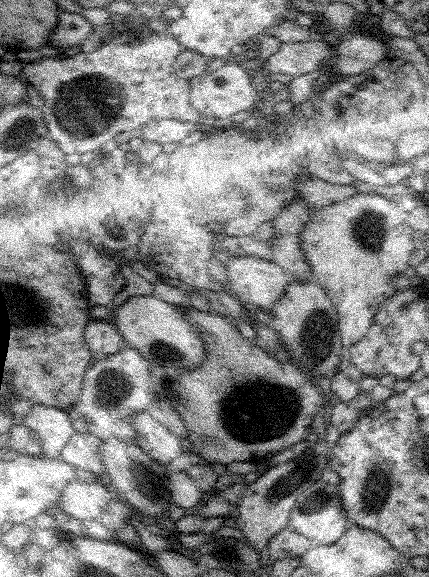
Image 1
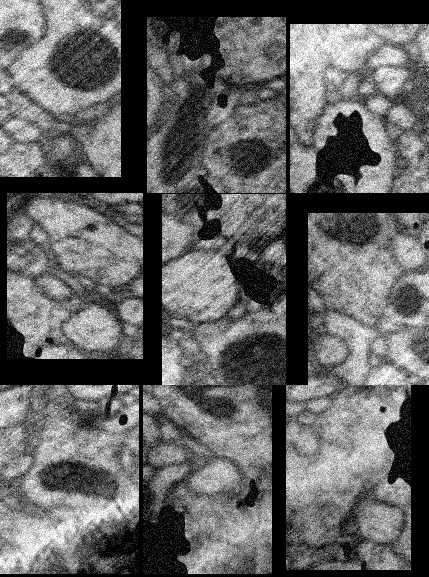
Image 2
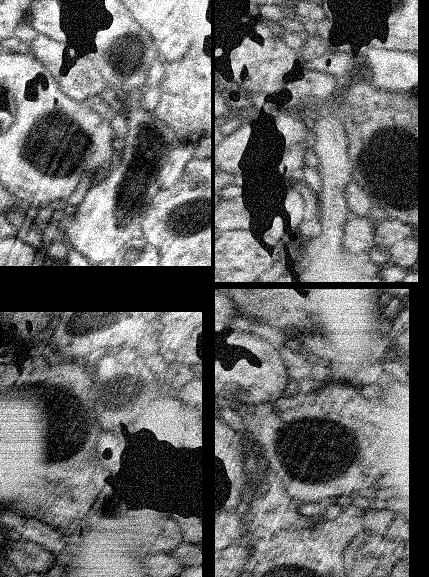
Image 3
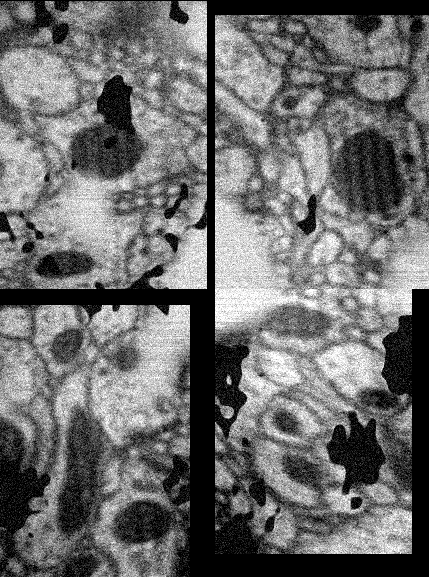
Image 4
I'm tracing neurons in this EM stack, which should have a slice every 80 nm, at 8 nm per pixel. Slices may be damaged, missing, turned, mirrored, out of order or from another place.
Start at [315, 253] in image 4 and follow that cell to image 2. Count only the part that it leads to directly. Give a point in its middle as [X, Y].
[350, 59]

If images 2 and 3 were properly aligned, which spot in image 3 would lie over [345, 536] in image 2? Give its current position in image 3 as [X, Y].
[23, 34]

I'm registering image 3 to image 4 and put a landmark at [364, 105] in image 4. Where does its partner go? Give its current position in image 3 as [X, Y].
[388, 89]

